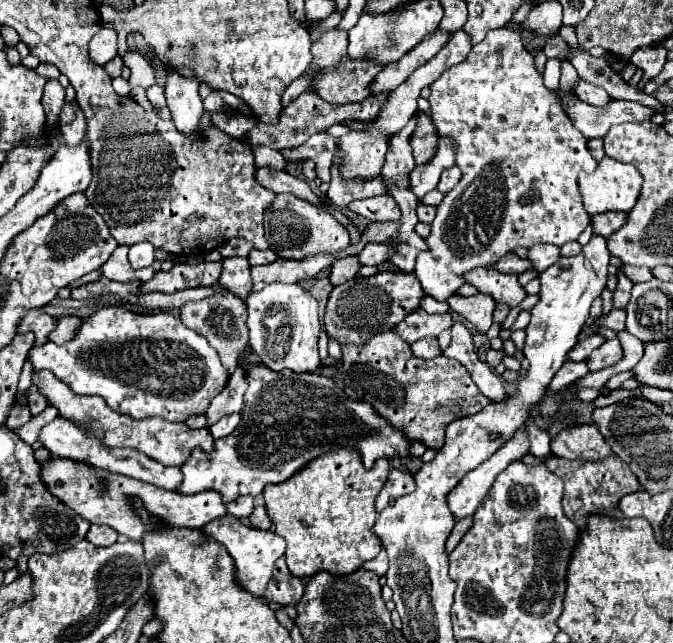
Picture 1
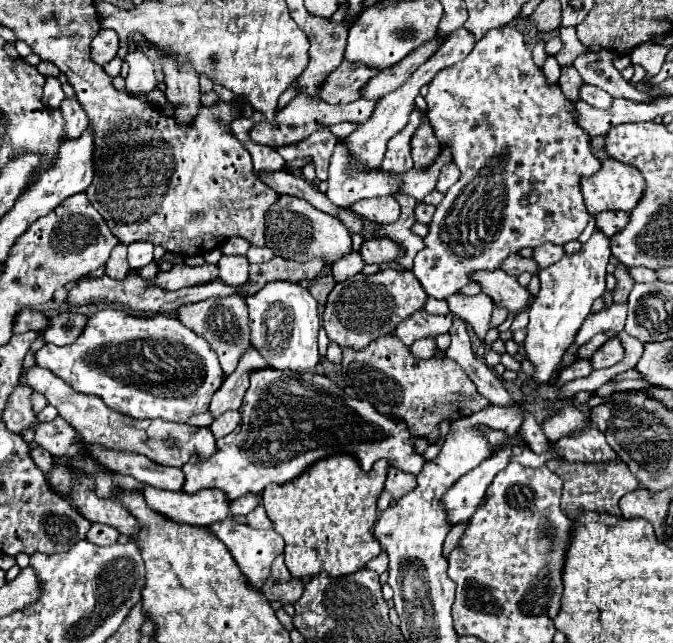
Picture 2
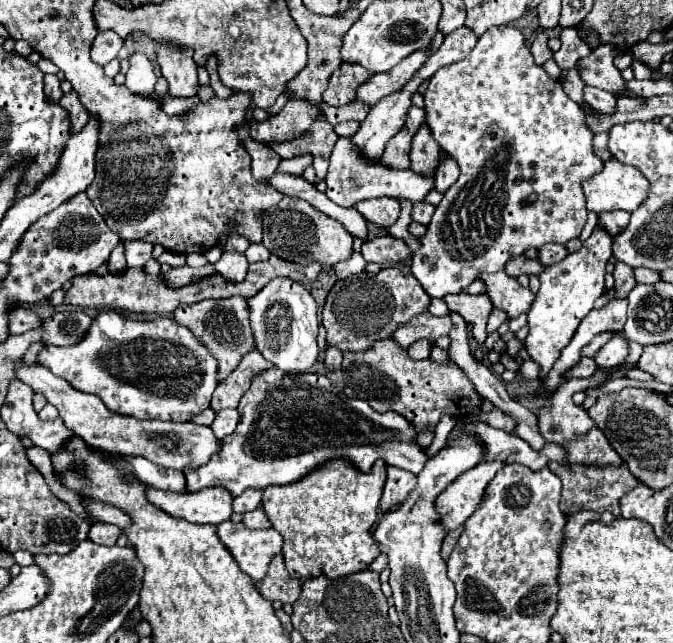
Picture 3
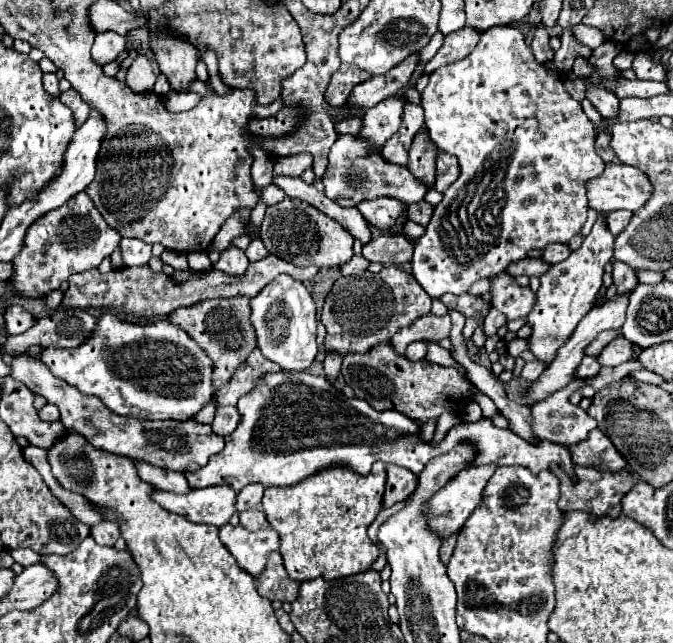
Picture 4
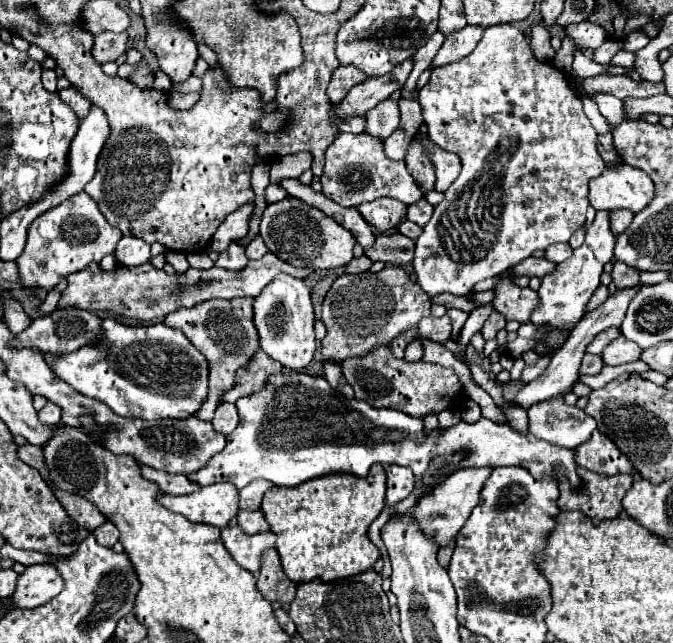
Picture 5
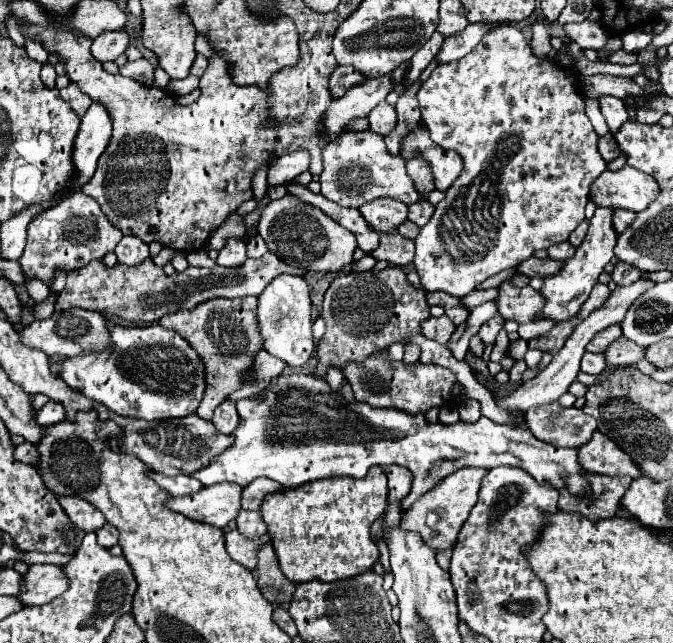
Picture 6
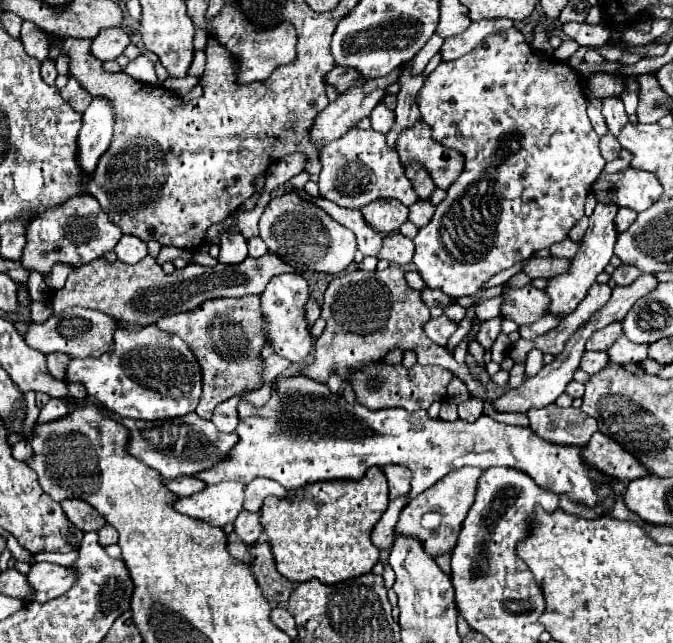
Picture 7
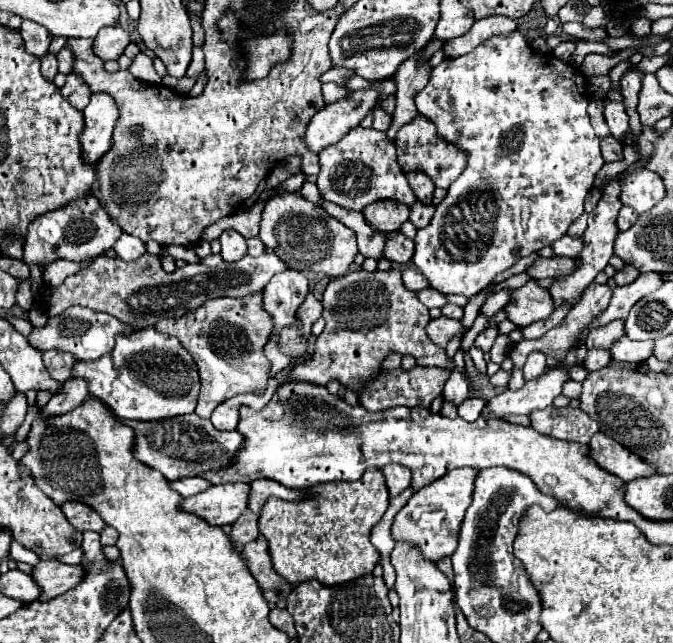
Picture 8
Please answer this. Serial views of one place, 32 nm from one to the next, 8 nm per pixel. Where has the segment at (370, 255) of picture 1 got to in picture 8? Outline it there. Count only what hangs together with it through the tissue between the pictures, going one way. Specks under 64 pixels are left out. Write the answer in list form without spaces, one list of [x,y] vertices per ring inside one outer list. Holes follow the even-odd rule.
[[[398,234],[394,238],[388,238],[386,248],[384,248],[384,258],[392,260],[392,262],[400,262],[406,264],[412,260],[414,254],[414,240]]]

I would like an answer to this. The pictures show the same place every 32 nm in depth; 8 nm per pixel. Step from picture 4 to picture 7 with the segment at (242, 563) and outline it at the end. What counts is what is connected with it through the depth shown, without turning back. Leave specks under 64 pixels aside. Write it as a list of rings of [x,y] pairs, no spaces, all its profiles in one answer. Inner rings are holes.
[[[228,534],[228,550],[230,550],[230,554],[234,556],[234,558],[238,558],[238,560],[242,560],[242,562],[250,562],[250,556],[248,556],[248,546],[244,544],[244,542],[240,542],[234,534]]]

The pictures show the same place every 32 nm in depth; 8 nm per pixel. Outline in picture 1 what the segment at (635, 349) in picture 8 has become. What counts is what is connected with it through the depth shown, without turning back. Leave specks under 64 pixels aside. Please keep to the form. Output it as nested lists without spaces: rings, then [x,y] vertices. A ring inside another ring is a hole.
[[[612,338],[612,340],[606,340],[600,348],[596,348],[594,354],[590,354],[590,358],[588,358],[588,368],[590,368],[592,372],[594,372],[594,370],[602,370],[602,368],[608,368],[608,366],[616,364],[620,358],[622,358],[620,340],[618,340],[618,338]]]

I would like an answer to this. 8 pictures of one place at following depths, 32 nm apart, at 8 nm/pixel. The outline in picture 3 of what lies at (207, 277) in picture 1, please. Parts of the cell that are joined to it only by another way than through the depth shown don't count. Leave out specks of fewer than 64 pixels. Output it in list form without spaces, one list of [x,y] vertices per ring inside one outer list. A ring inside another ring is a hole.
[[[208,264],[208,266],[204,266],[204,268],[184,266],[184,268],[172,268],[172,272],[164,274],[164,278],[166,278],[166,282],[168,282],[170,286],[178,288],[178,286],[184,286],[184,284],[188,284],[188,282],[192,282],[192,280],[206,278],[206,276],[210,276],[210,274],[214,274],[214,272],[216,272],[216,270],[214,270],[212,264]]]

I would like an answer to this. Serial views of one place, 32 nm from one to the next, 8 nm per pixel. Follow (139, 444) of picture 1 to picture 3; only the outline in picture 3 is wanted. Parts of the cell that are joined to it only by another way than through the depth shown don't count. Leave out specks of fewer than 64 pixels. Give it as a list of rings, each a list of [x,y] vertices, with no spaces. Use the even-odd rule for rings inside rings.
[[[24,360],[16,362],[16,378],[28,384],[34,392],[46,396],[46,400],[58,408],[64,424],[80,438],[84,438],[92,448],[120,454],[120,456],[142,456],[158,466],[172,470],[198,468],[204,466],[212,454],[216,454],[222,442],[214,436],[210,426],[200,426],[194,422],[162,422],[162,420],[138,420],[122,414],[114,414],[104,406],[98,396],[82,394],[74,390],[66,380],[54,376],[42,364],[28,364]]]

